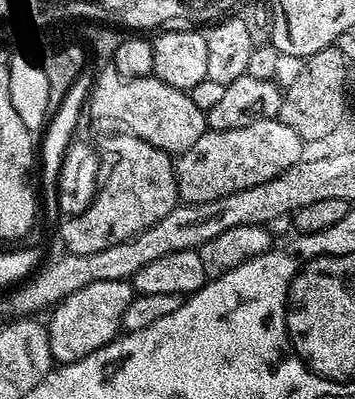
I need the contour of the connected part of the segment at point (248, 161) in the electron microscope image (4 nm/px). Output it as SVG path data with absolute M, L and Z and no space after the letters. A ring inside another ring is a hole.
M279 117L263 118L254 124L246 124L246 128L233 130L208 130L189 150L175 159L176 192L181 203L205 202L218 200L222 196L230 196L234 192L242 192L242 188L254 188L254 184L262 184L290 168L305 157L306 143L294 132L294 128L286 128Z

